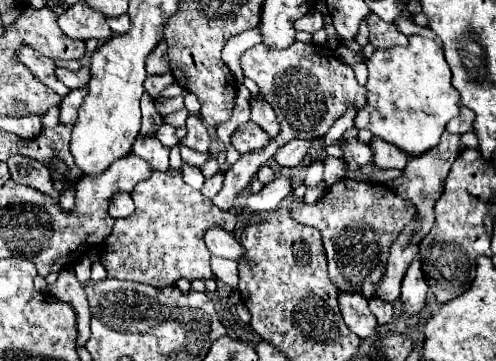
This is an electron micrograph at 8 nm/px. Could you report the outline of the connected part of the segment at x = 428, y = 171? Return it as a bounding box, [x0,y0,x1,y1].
[390,132,460,242]

